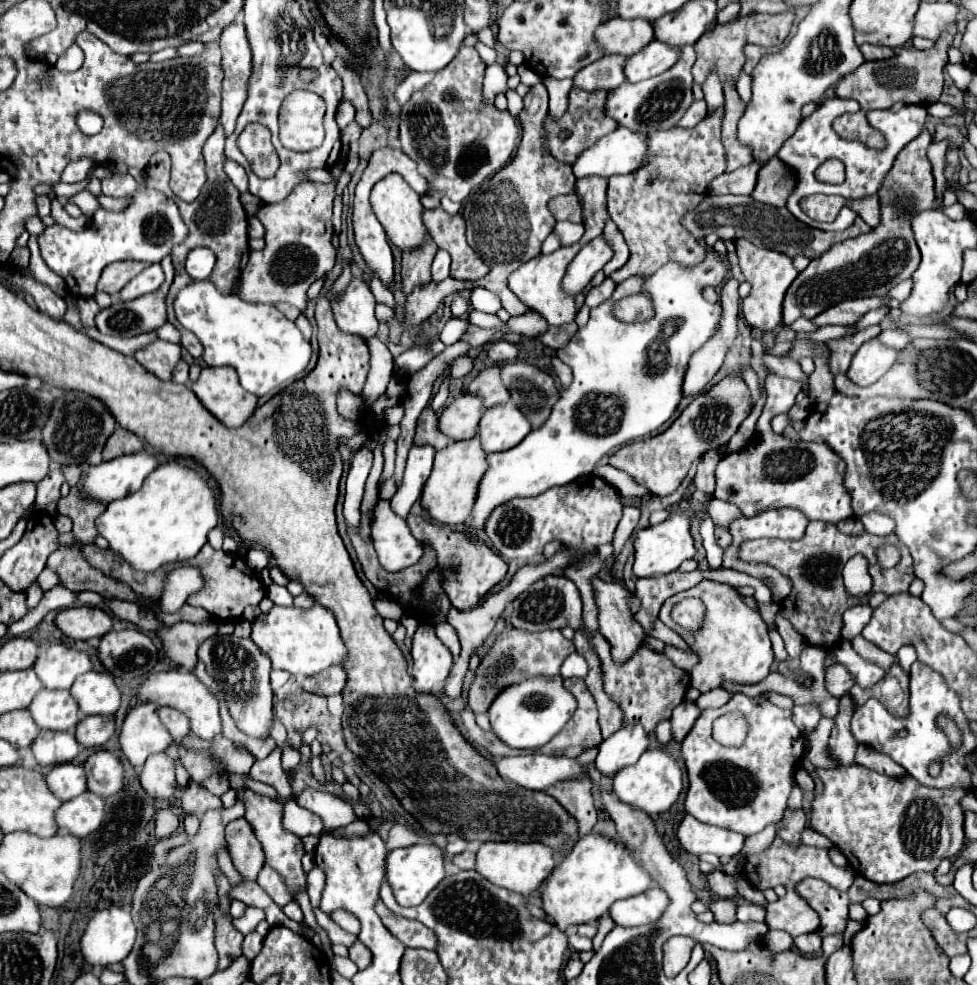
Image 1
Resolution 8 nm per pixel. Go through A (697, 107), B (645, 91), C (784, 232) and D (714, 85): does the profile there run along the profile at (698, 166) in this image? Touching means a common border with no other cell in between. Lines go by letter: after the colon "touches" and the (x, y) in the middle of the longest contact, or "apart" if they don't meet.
A: touches (690, 127)
B: touches (661, 130)
C: touches (685, 214)
D: touches (715, 110)

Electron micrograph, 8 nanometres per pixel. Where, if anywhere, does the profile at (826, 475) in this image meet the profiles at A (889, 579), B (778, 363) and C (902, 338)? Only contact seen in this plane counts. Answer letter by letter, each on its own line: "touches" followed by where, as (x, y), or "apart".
A: touches (823, 521)
B: touches (788, 377)
C: apart

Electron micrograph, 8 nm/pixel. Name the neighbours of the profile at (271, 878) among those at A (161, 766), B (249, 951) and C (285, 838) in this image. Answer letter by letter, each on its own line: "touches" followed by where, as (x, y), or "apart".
A: apart
B: apart
C: touches (282, 879)

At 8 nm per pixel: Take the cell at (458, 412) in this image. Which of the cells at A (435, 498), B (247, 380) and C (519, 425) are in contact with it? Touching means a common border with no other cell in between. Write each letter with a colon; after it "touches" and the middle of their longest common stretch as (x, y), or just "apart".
A: touches (465, 439)
B: apart
C: touches (479, 422)

